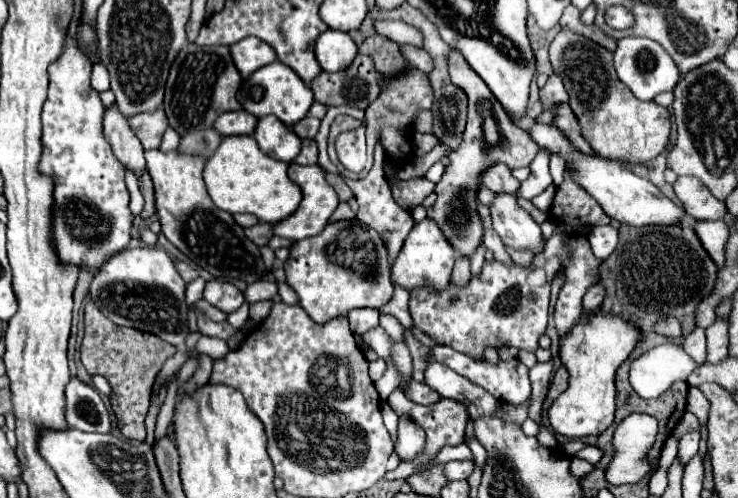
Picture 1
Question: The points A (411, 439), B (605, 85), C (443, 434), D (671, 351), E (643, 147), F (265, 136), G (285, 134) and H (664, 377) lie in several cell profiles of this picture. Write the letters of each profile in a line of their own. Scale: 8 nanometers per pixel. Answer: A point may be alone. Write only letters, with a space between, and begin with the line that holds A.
A
B E
C
D H
F G

